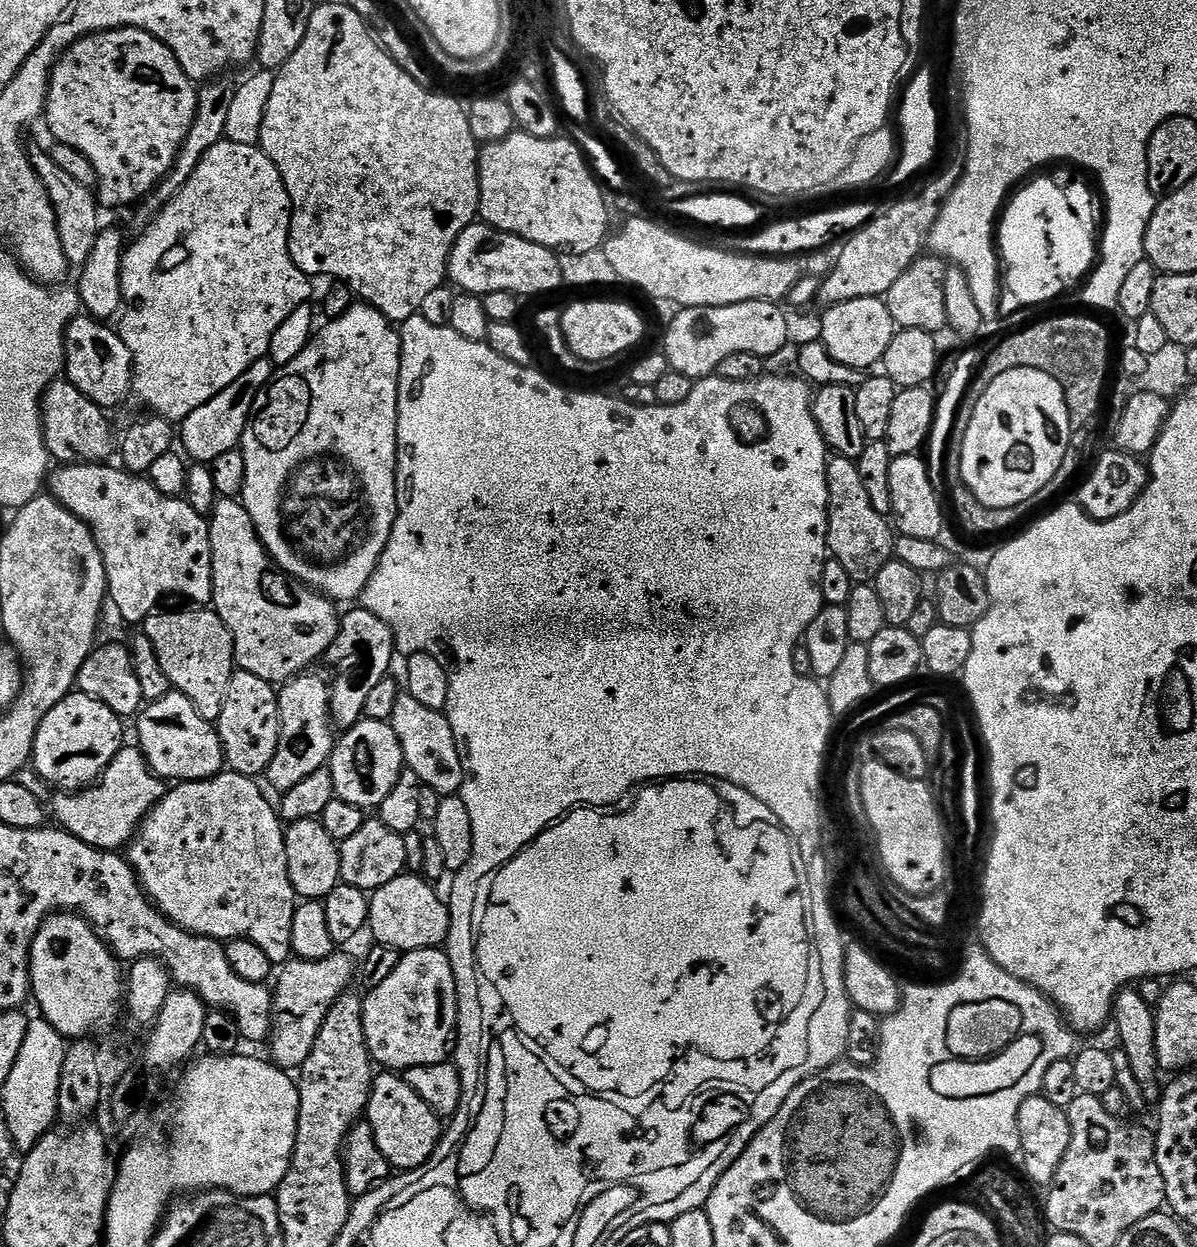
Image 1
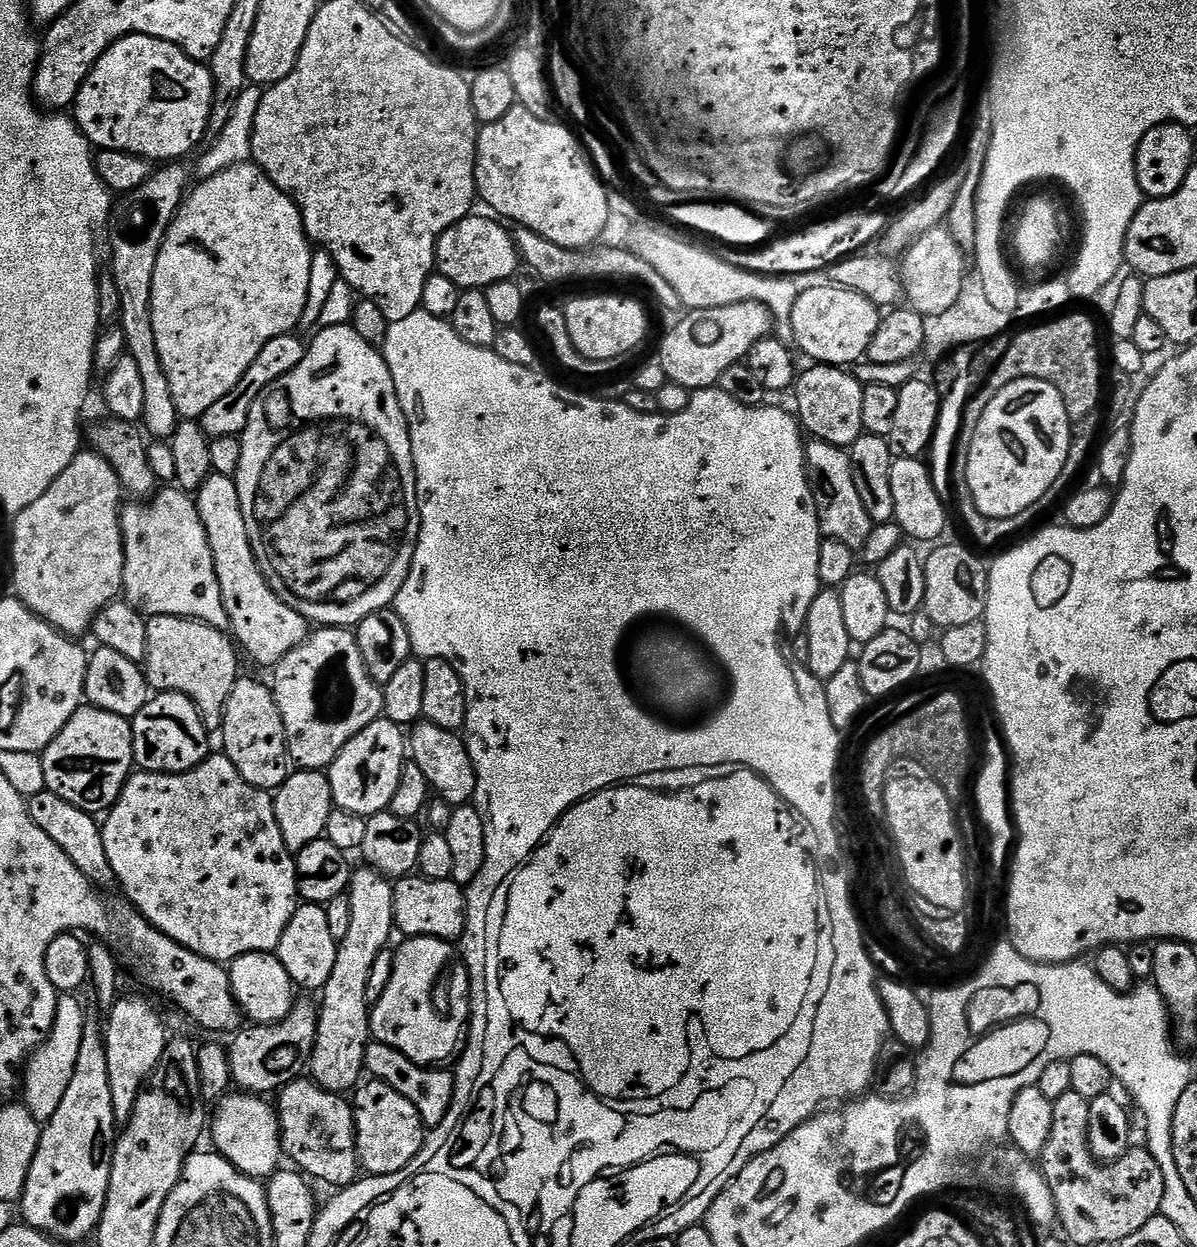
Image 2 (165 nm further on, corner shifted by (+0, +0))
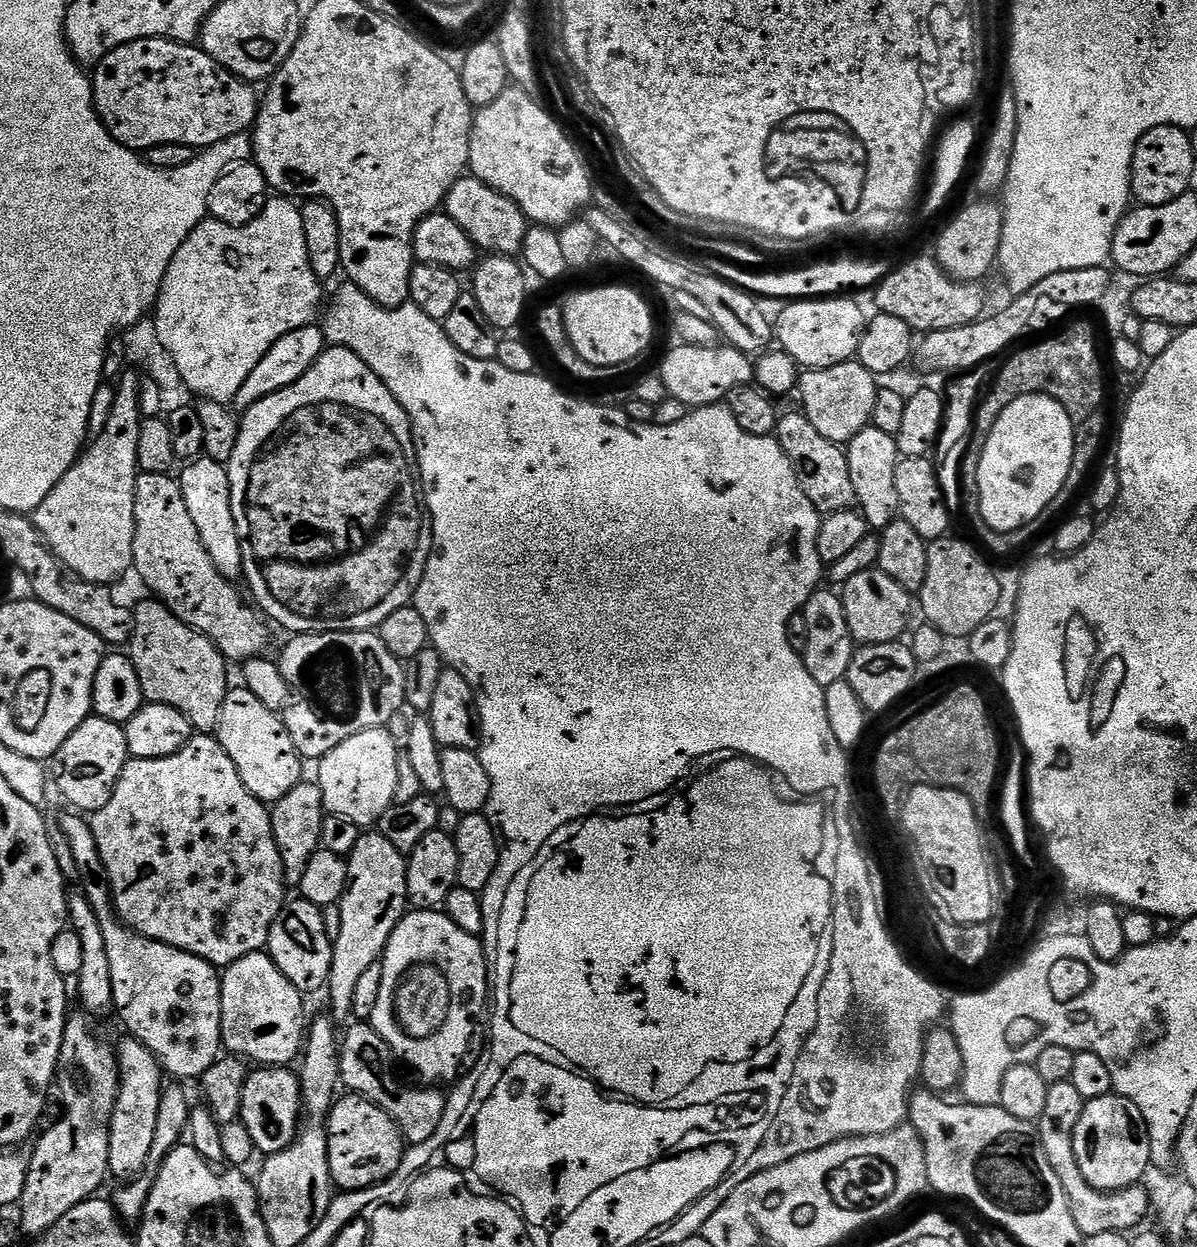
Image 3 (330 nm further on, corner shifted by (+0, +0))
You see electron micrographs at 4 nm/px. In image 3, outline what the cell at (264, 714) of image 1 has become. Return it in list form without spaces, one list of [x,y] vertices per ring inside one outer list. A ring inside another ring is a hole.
[[[243,686],[229,687],[226,698],[222,702],[220,724],[216,728],[215,737],[222,750],[234,762],[246,790],[259,798],[265,806],[277,804],[294,786],[305,779],[305,761],[290,738],[290,730],[286,730],[283,719],[271,712],[250,690]]]

